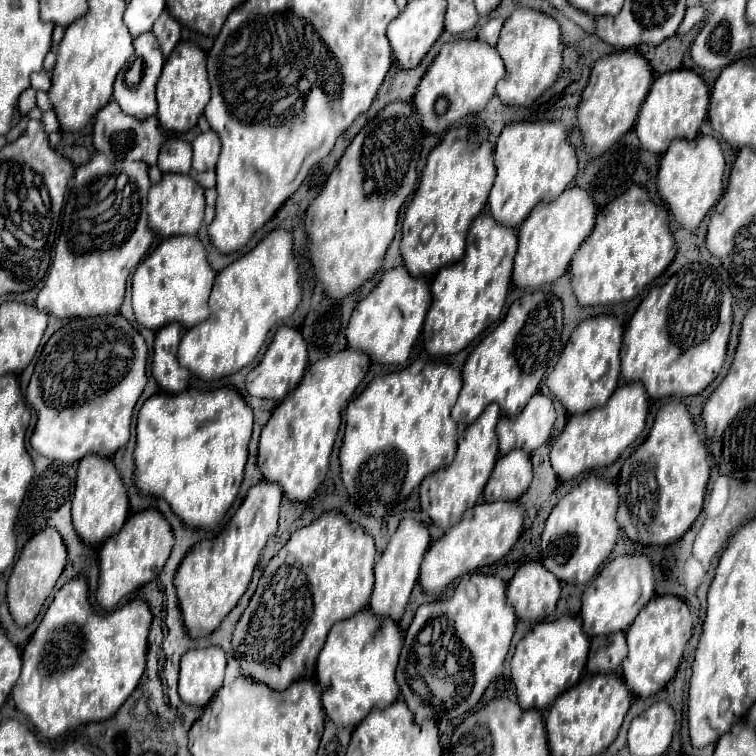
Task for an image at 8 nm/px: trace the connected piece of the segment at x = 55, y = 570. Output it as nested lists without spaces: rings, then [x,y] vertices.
[[[47,526],[45,530],[35,534],[31,540],[27,540],[19,560],[13,566],[11,578],[7,582],[7,604],[17,626],[27,626],[35,620],[47,596],[53,592],[55,582],[61,576],[65,564],[67,564],[67,546],[55,528]]]

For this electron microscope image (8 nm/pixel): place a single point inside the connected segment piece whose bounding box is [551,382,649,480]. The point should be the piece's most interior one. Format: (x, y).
(595, 439)

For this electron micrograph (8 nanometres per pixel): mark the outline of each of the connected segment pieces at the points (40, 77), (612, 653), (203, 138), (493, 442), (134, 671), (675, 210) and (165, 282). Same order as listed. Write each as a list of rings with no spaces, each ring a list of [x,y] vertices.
[[[41,70],[41,72],[33,74],[33,76],[31,76],[31,88],[33,88],[33,90],[43,90],[43,92],[47,92],[47,90],[51,88],[51,76],[49,76],[49,72]]]
[[[623,632],[595,636],[595,638],[591,638],[591,652],[589,652],[589,660],[587,660],[587,670],[593,674],[615,672],[621,666],[625,656],[627,656],[627,644],[625,644]]]
[[[203,132],[193,140],[193,170],[207,172],[213,170],[219,158],[219,140],[215,132]]]
[[[489,404],[489,408],[485,408],[485,412],[473,424],[469,424],[467,430],[463,432],[463,436],[459,438],[459,448],[457,448],[453,464],[429,474],[421,482],[421,508],[443,530],[453,528],[461,520],[463,512],[475,506],[477,498],[483,492],[485,482],[489,480],[489,474],[499,456],[497,434],[495,434],[495,428],[499,422],[499,412],[501,410],[497,404]]]
[[[85,578],[69,580],[49,604],[41,624],[27,642],[23,650],[23,672],[13,686],[13,700],[19,712],[23,712],[39,734],[47,740],[63,736],[67,730],[89,724],[103,722],[111,718],[121,704],[133,694],[143,672],[147,656],[147,636],[153,622],[149,604],[143,598],[135,598],[121,608],[113,610],[109,616],[101,616],[89,604],[89,586]]]
[[[697,136],[695,140],[673,140],[669,150],[663,154],[657,174],[657,190],[683,228],[695,230],[707,212],[719,202],[723,194],[723,170],[725,158],[721,144],[711,136]]]
[[[197,236],[165,238],[133,274],[133,312],[141,326],[157,330],[169,322],[191,328],[209,320],[209,294],[215,272],[207,262],[207,252]]]

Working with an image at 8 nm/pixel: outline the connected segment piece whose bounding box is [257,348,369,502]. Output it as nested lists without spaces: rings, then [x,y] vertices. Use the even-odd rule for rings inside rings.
[[[345,348],[333,356],[317,360],[307,368],[301,384],[277,404],[269,422],[263,426],[257,466],[263,478],[277,482],[291,500],[305,502],[323,482],[341,426],[341,410],[351,400],[367,370],[369,356],[353,348]]]

